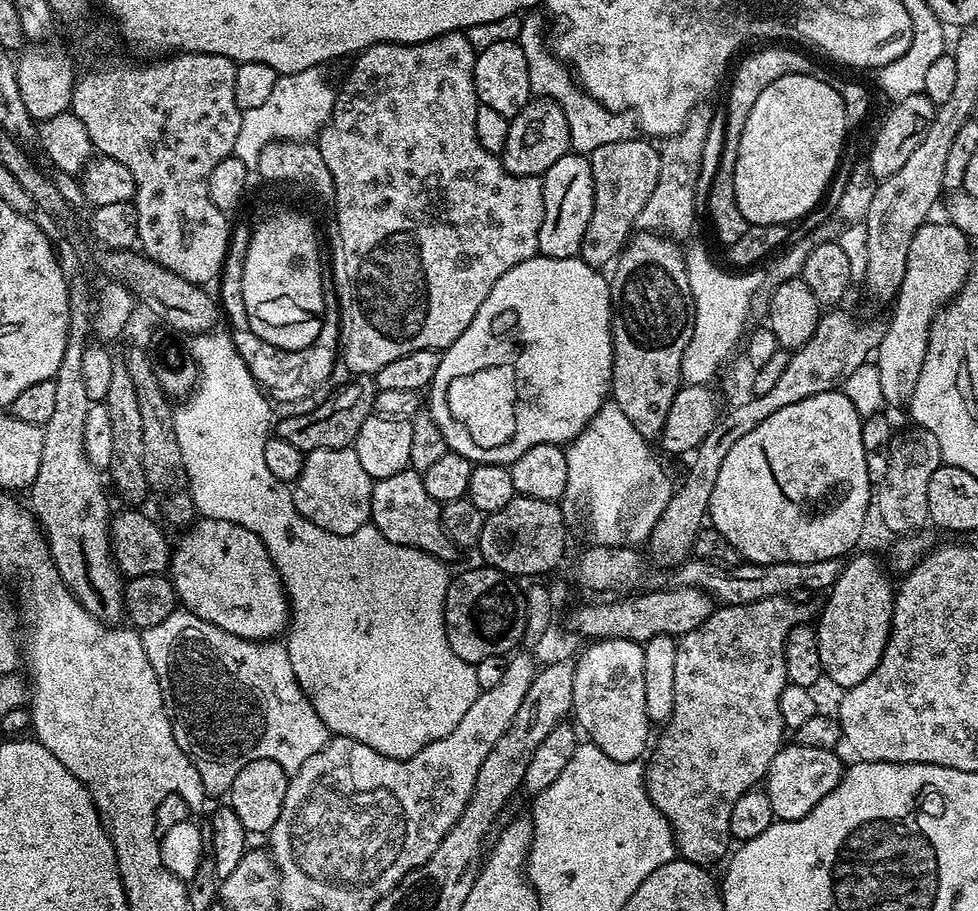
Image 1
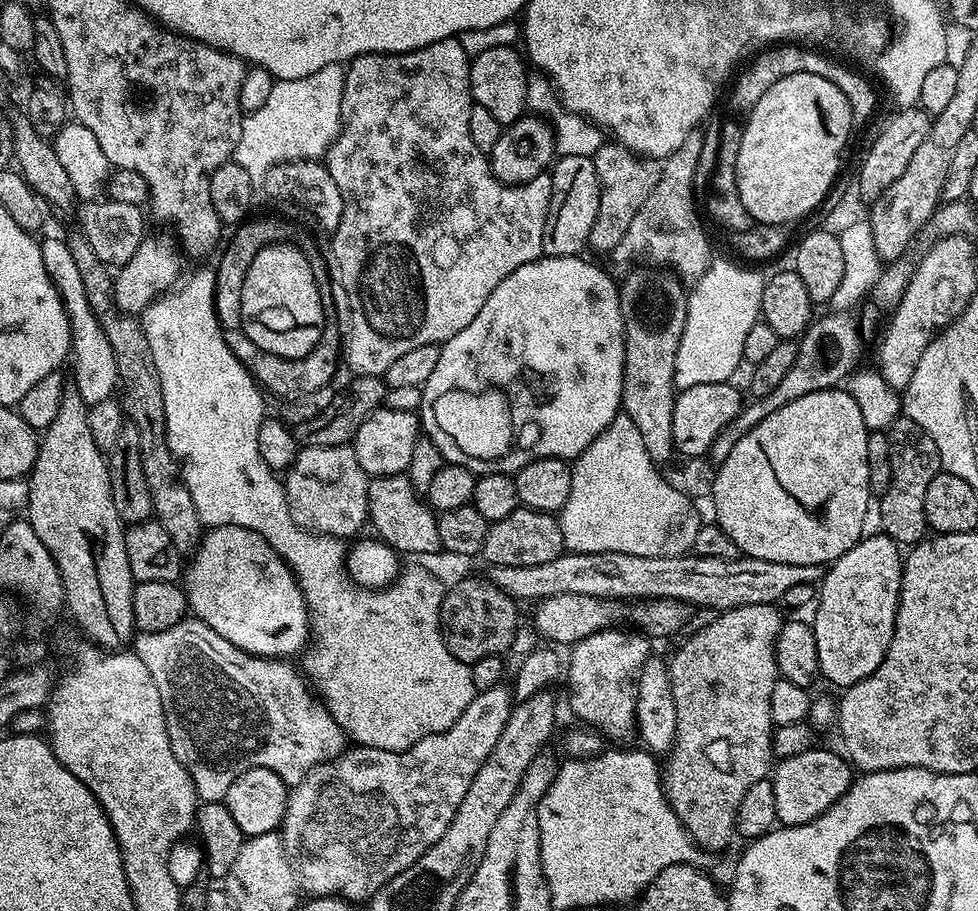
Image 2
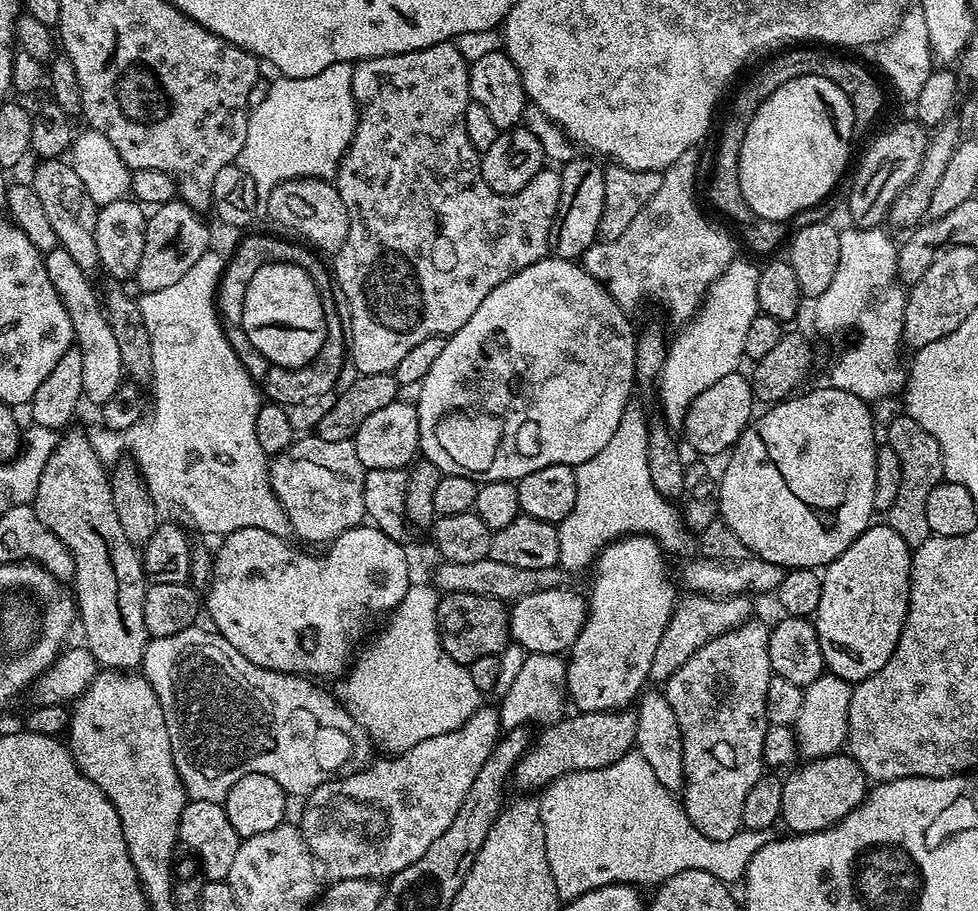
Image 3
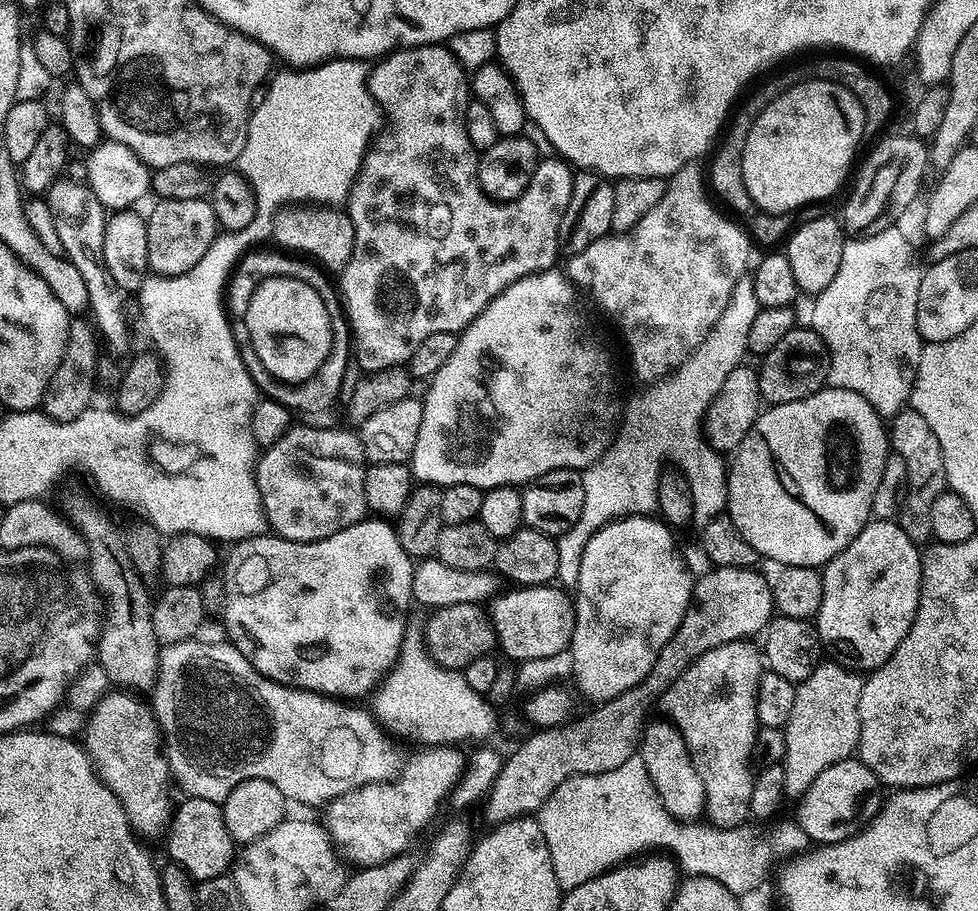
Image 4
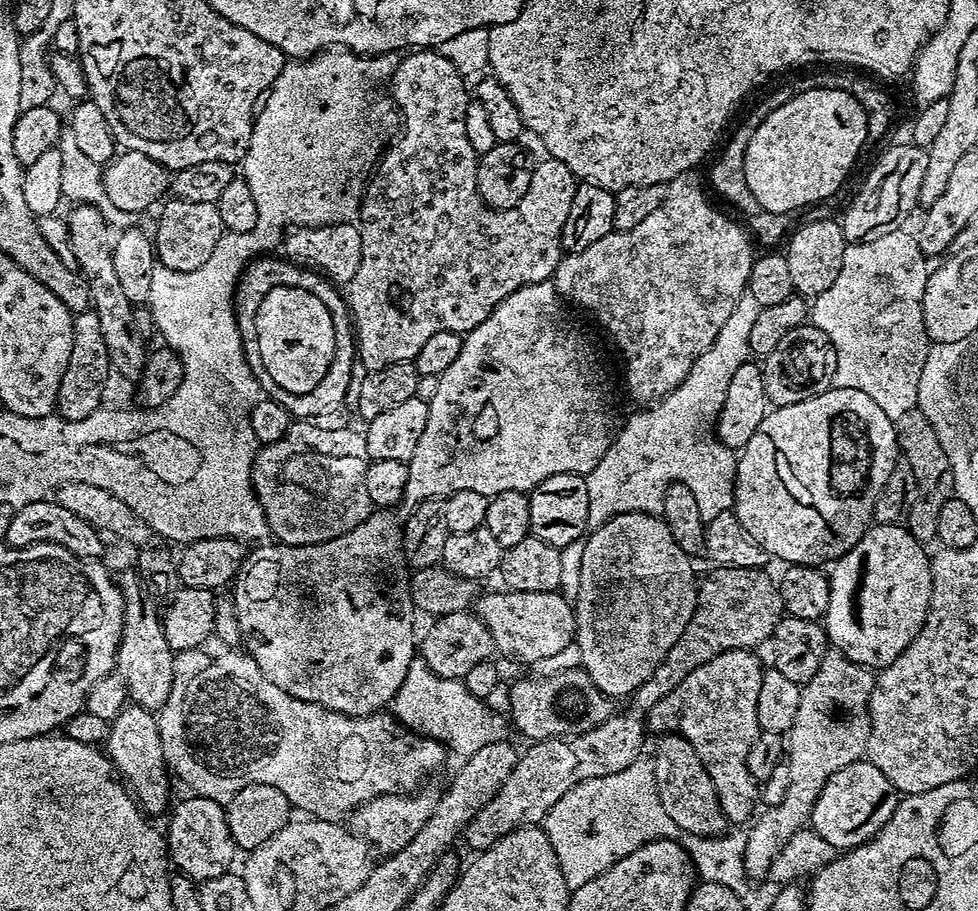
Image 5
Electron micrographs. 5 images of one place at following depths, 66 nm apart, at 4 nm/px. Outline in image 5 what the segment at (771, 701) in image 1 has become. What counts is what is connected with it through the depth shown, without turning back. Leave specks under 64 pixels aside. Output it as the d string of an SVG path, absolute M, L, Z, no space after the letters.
M739 648L710 658L710 662L698 666L698 670L690 670L690 674L686 674L686 678L682 678L682 682L678 682L678 686L666 694L666 698L659 700L646 717L649 725L672 724L668 726L675 726L680 735L688 739L690 746L694 746L694 754L698 754L706 774L710 774L710 782L714 782L724 819L732 826L747 825L758 808L758 782L746 766L746 754L750 754L750 746L754 746L761 733L758 726L758 689L762 686L765 665L760 664L756 655L755 651Z

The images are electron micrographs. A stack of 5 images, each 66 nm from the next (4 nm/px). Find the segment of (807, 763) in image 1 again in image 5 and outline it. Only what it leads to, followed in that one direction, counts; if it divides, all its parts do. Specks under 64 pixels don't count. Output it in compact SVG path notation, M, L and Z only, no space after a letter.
M861 758L850 762L850 766L842 766L838 774L830 774L812 807L810 827L837 850L857 848L876 837L878 830L882 830L884 823L894 814L897 803L898 793L890 778L886 778L878 766Z

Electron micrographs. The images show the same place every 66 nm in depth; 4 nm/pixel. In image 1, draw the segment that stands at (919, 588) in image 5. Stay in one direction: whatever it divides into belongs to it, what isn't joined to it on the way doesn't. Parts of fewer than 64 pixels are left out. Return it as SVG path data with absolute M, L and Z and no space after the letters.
M855 556L845 563L842 574L838 574L838 582L827 593L824 609L821 612L819 609L820 624L815 625L824 676L832 679L840 690L858 686L878 666L892 632L894 584L888 581L889 573L874 557Z

